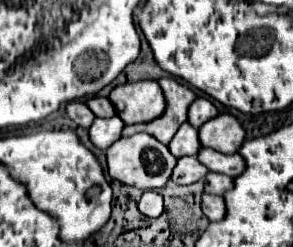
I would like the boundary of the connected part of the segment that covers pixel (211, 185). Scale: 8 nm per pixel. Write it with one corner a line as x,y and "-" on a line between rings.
209,171
205,175
205,191
207,193
213,193
213,195
223,195
227,189
233,187
233,179
227,177
227,175
221,175
221,173
213,173

